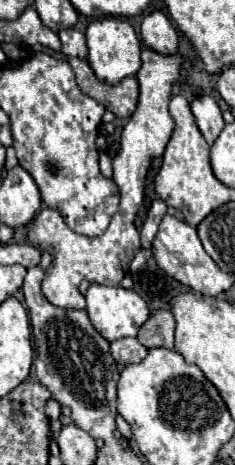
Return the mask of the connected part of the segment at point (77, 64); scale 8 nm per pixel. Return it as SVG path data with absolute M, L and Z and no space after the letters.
M68 58L68 62L70 62L70 66L76 74L76 82L84 94L94 98L102 106L106 106L118 118L128 118L134 112L136 102L138 102L138 80L134 76L124 78L116 86L108 86L94 76L94 72L86 60Z

